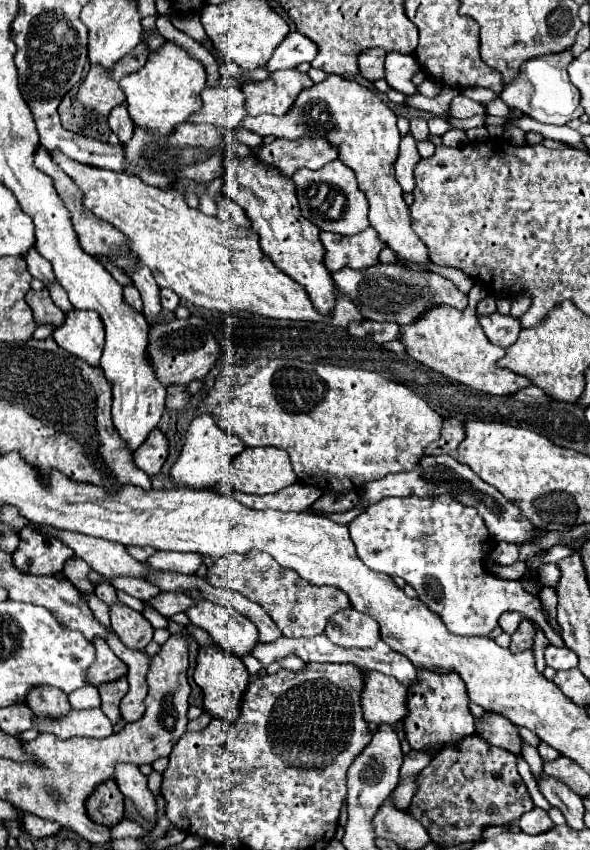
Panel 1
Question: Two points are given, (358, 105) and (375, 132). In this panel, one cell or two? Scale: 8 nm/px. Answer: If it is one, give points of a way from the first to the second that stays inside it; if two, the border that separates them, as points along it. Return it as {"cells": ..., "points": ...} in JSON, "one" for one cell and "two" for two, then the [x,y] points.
{"cells":"one","points":[[374,111]]}

